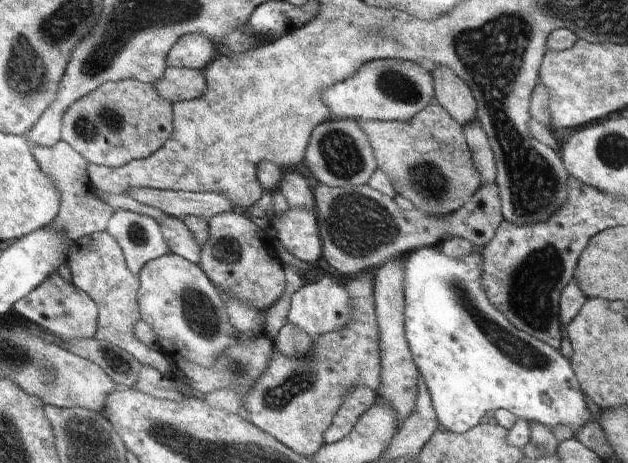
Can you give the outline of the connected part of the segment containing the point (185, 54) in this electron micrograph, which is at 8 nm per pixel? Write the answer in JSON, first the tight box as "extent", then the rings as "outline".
{"extent":[166,33,216,71],"outline":[[[201,33],[182,36],[167,53],[166,65],[202,71],[216,57],[215,46],[213,40]]]}

